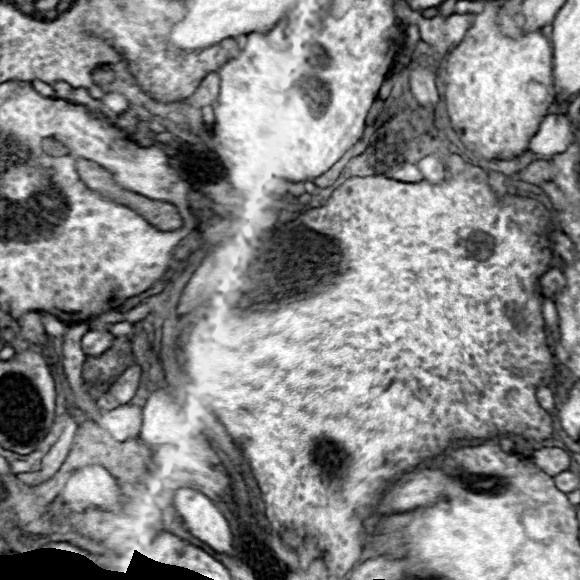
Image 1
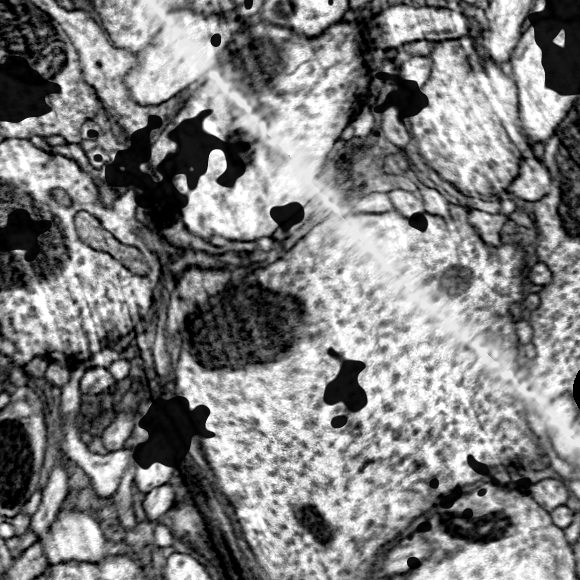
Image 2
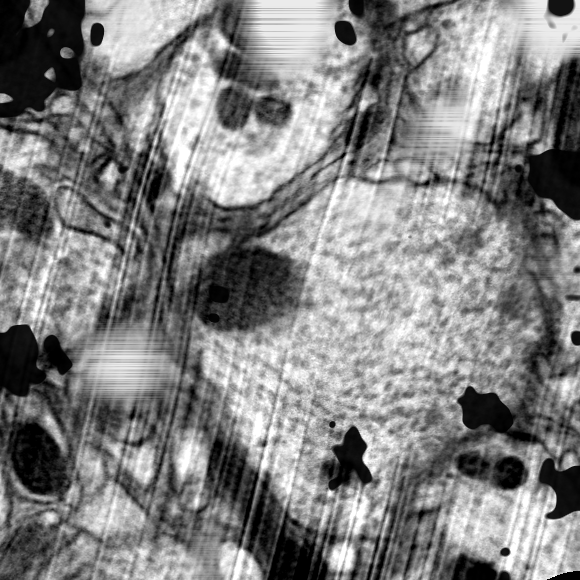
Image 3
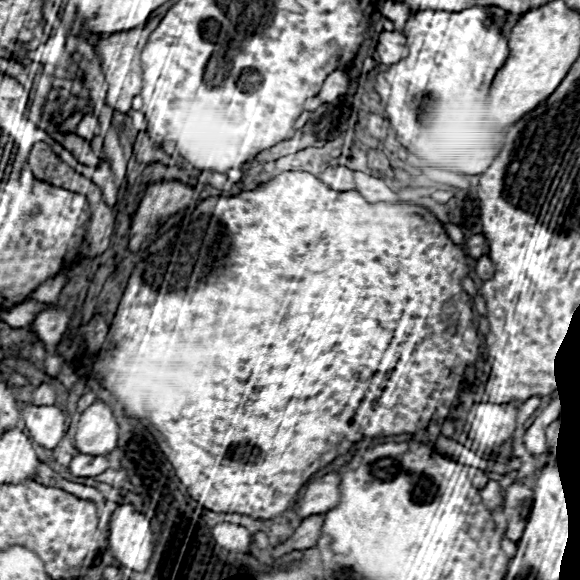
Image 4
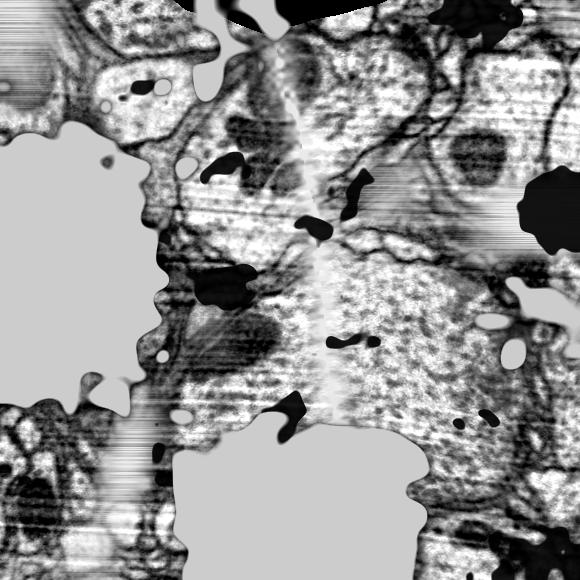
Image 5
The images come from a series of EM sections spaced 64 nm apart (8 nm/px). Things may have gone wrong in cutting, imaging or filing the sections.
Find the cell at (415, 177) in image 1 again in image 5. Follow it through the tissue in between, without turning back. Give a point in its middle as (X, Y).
(365, 241)

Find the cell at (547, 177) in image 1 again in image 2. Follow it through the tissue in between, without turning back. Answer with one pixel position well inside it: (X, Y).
(486, 225)

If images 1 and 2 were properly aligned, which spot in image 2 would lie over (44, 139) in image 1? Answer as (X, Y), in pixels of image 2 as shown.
(44, 193)

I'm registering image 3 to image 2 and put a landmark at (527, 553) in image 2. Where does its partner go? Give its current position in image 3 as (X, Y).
(541, 499)

